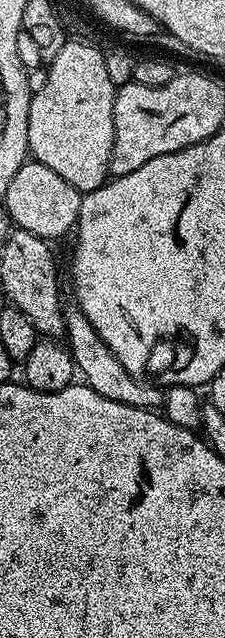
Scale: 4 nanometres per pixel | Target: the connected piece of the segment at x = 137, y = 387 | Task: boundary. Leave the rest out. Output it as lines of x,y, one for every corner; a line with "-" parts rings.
78,308
68,309
65,317
67,319
65,345
71,351
76,371
82,376
86,385
93,388
95,392
108,397
109,400
129,404
130,407
157,410
164,405
164,391
154,383
145,384
136,375
125,372
125,368
121,368
117,356
113,356
113,352
109,352
109,344
105,344
105,340
101,340
101,336
97,336
97,328
93,328
93,324
89,324
87,317

